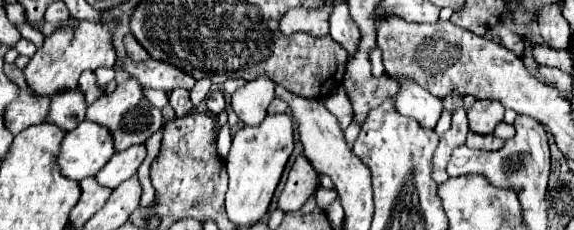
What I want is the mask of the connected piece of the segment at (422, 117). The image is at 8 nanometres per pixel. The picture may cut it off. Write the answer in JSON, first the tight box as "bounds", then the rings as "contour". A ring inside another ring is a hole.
{"bounds":[391,77,443,129],"contour":[[[393,77],[393,79],[399,83],[399,91],[391,97],[395,103],[395,111],[417,119],[425,129],[433,129],[435,123],[439,121],[443,101],[431,95],[427,89],[417,87],[413,79],[403,79],[403,77]]]}

